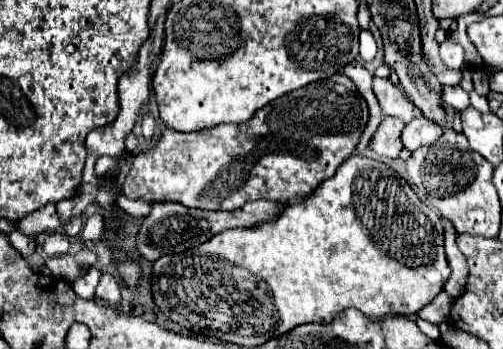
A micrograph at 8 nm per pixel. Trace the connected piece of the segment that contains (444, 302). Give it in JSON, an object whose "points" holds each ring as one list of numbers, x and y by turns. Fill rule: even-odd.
{"points":[[441,291,441,293,439,293,439,295,425,307,425,309,419,311,419,317,439,325,439,323,447,321,449,311,451,311,451,305,453,305,453,299,451,299,445,291]]}

